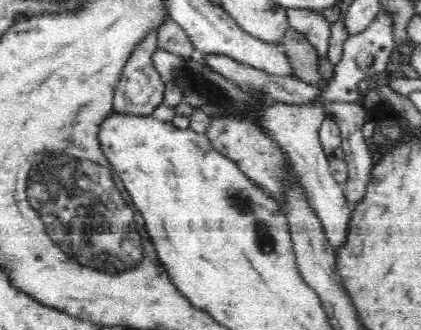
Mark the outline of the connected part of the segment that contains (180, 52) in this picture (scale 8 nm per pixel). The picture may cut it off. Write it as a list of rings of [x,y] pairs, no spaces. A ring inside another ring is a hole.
[[[170,16],[157,28],[157,39],[160,50],[171,52],[182,59],[190,59],[196,52],[186,31]]]

